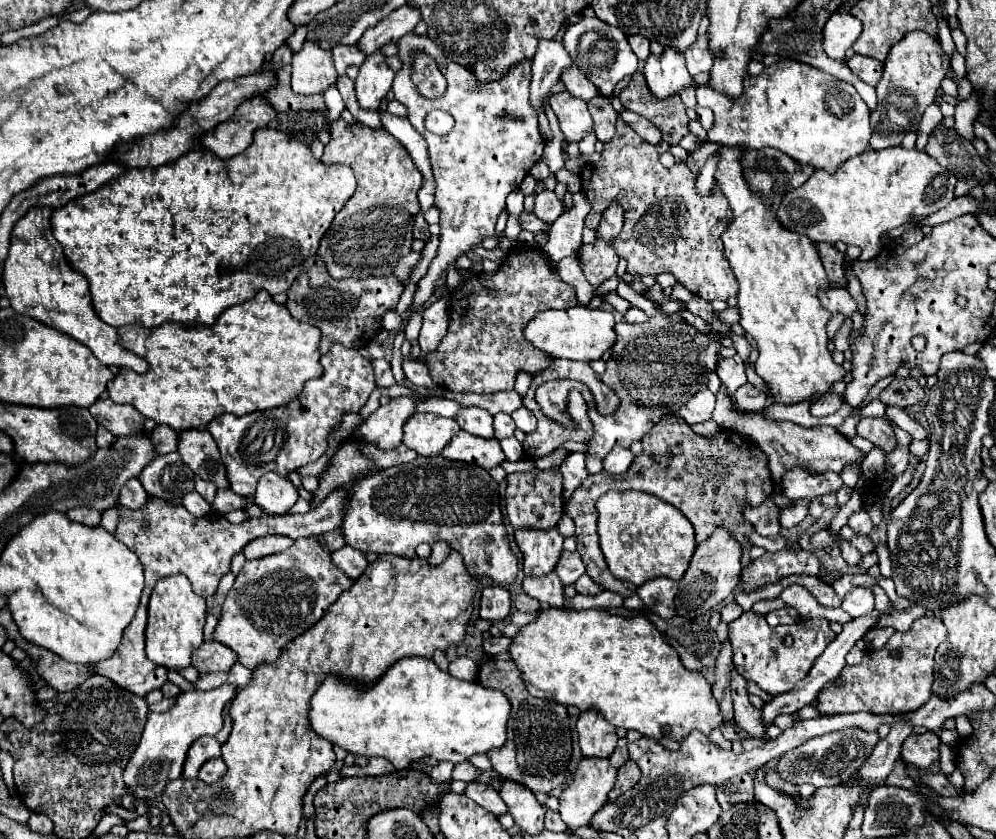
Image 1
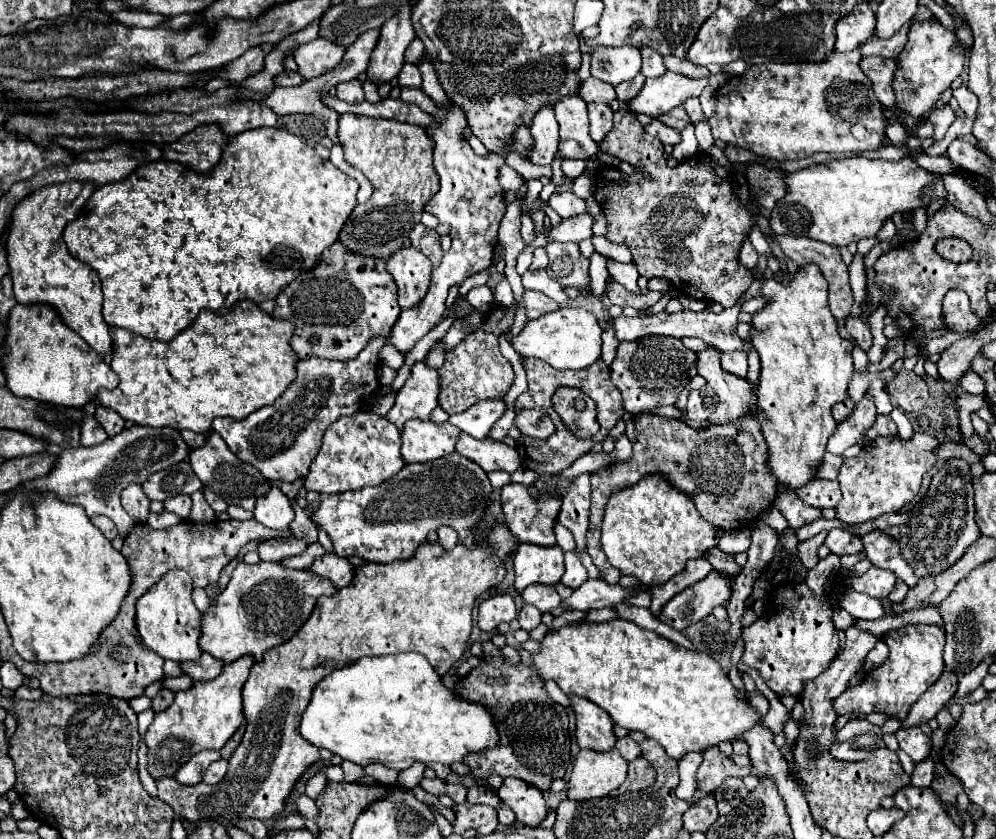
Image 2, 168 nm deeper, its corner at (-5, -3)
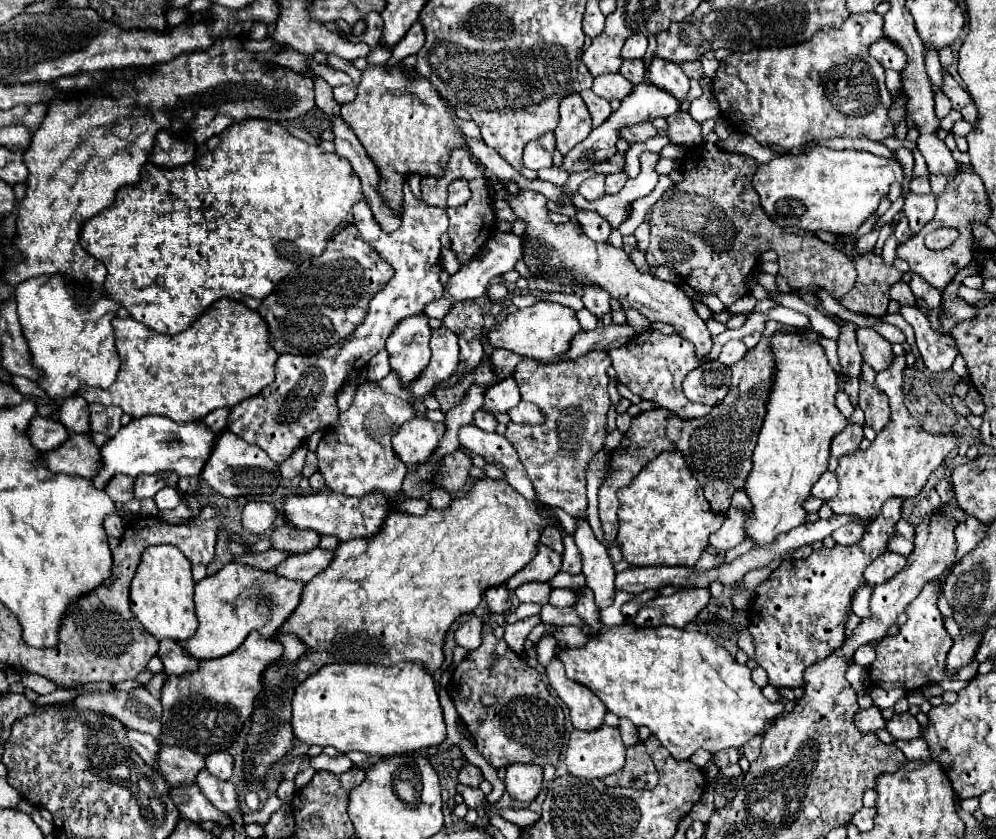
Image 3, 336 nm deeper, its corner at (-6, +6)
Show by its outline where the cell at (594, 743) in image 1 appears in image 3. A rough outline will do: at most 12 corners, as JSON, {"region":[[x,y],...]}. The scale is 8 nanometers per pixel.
{"region":[[557,653],[549,685],[569,707],[573,727],[595,731],[607,709],[587,687],[565,677]]}

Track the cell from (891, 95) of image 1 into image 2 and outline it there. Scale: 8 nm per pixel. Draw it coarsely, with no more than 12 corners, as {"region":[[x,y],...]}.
{"region":[[916,22],[896,58],[898,116],[922,118],[964,70],[964,46]]}

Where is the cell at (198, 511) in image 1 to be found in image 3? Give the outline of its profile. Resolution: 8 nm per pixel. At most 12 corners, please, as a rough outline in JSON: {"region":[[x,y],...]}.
{"region":[[163,487],[153,499],[159,511],[181,503],[179,493]]}

